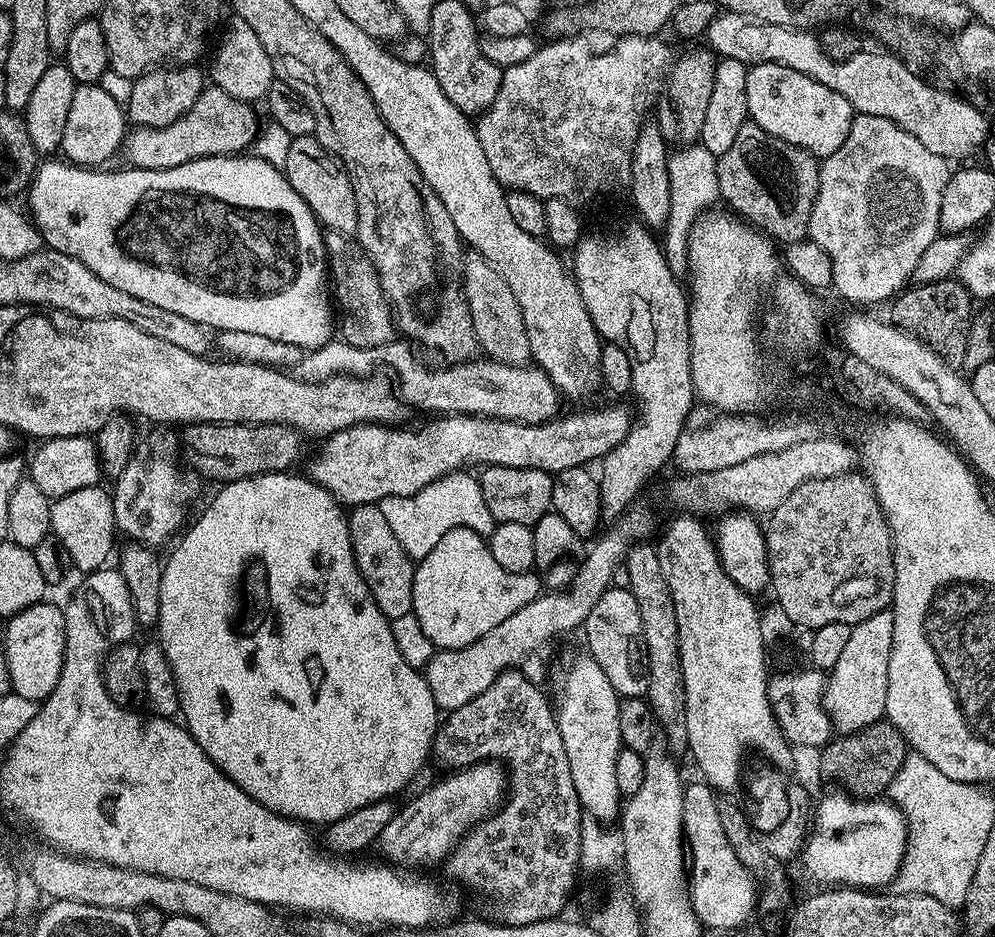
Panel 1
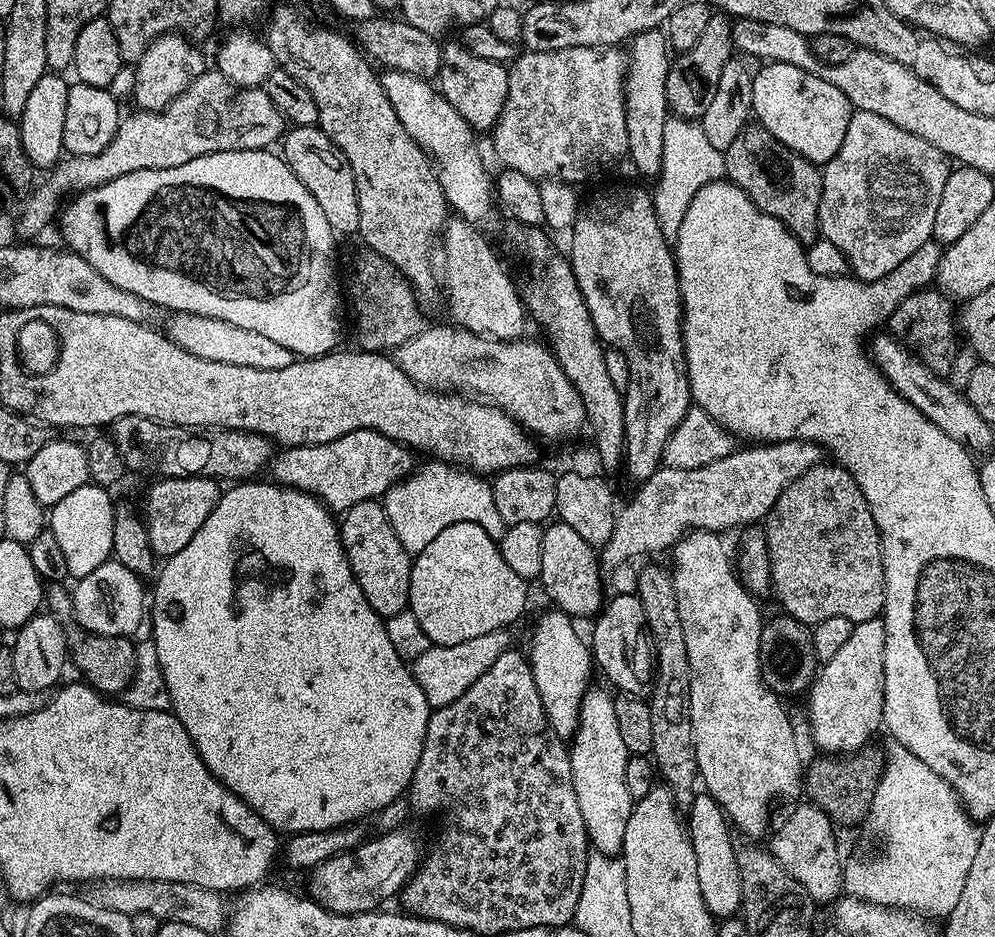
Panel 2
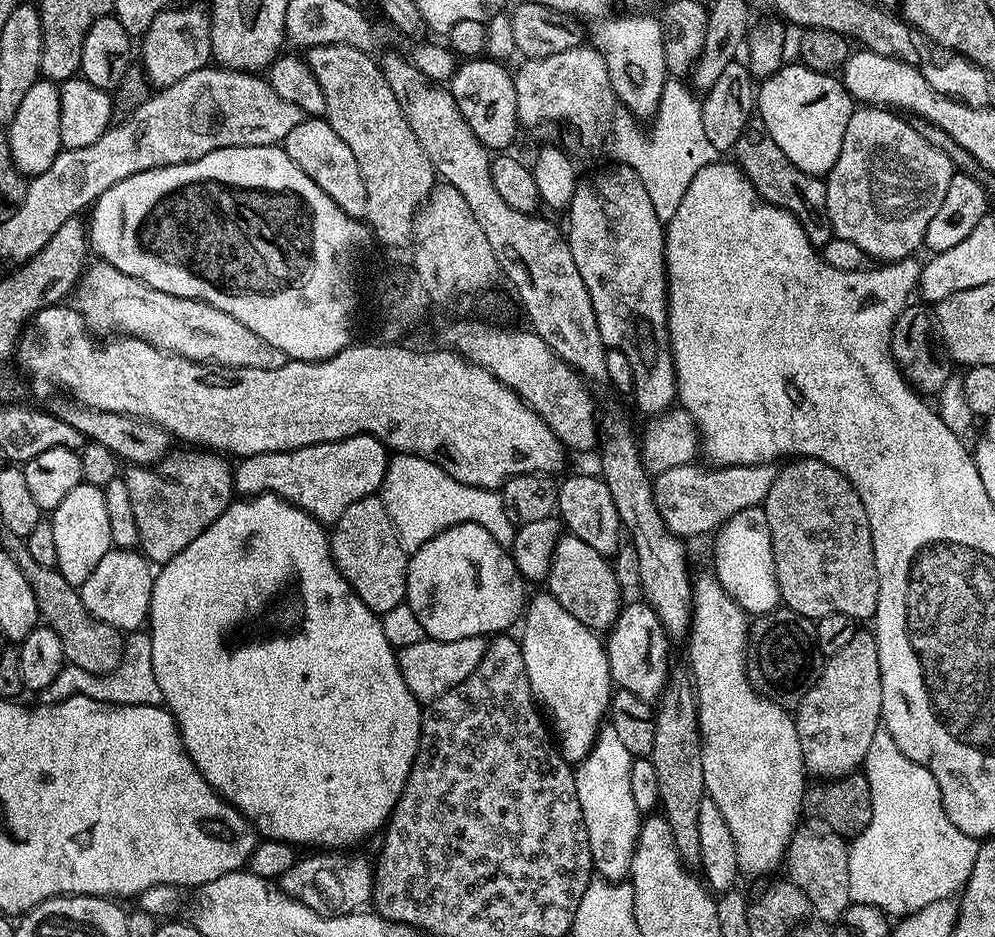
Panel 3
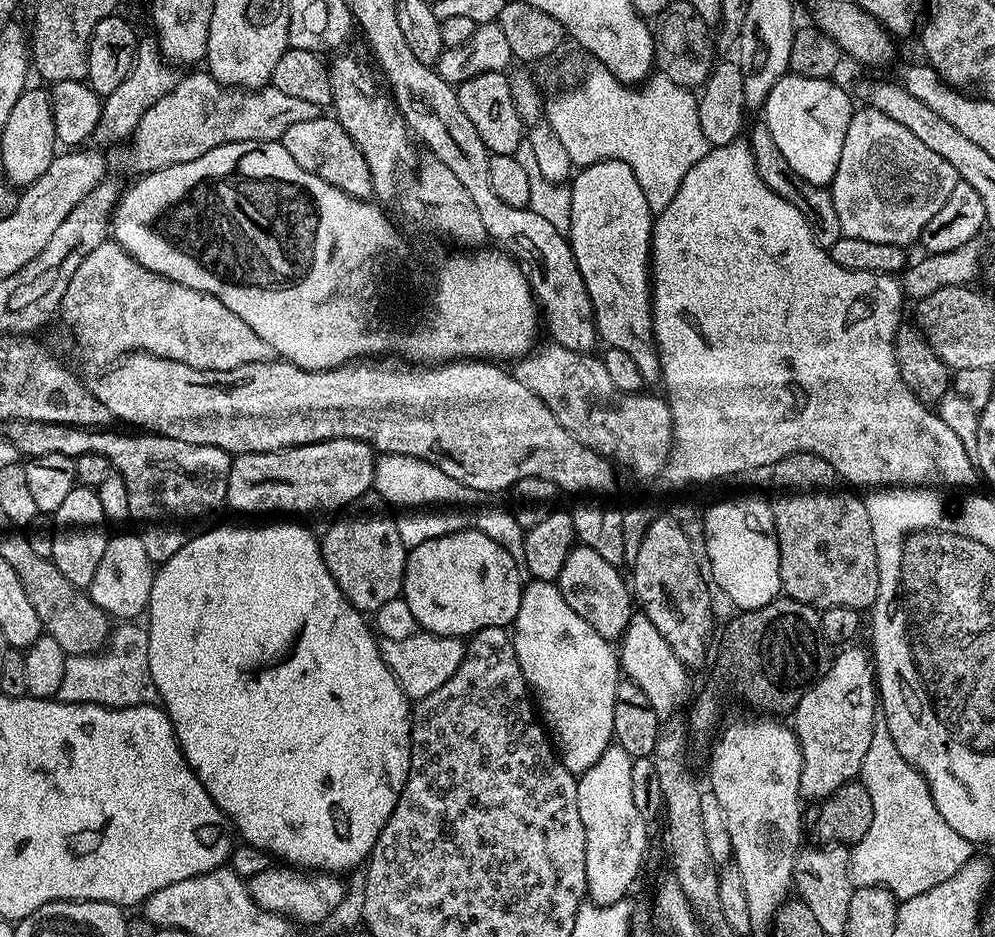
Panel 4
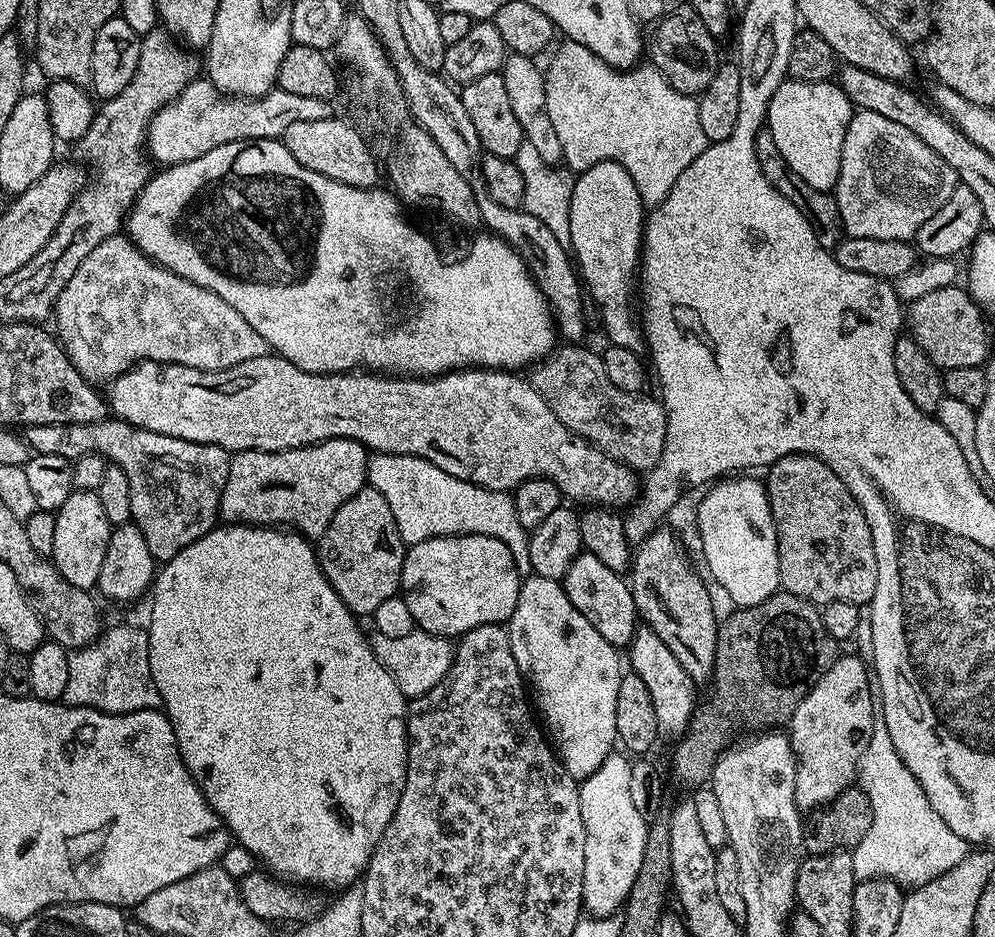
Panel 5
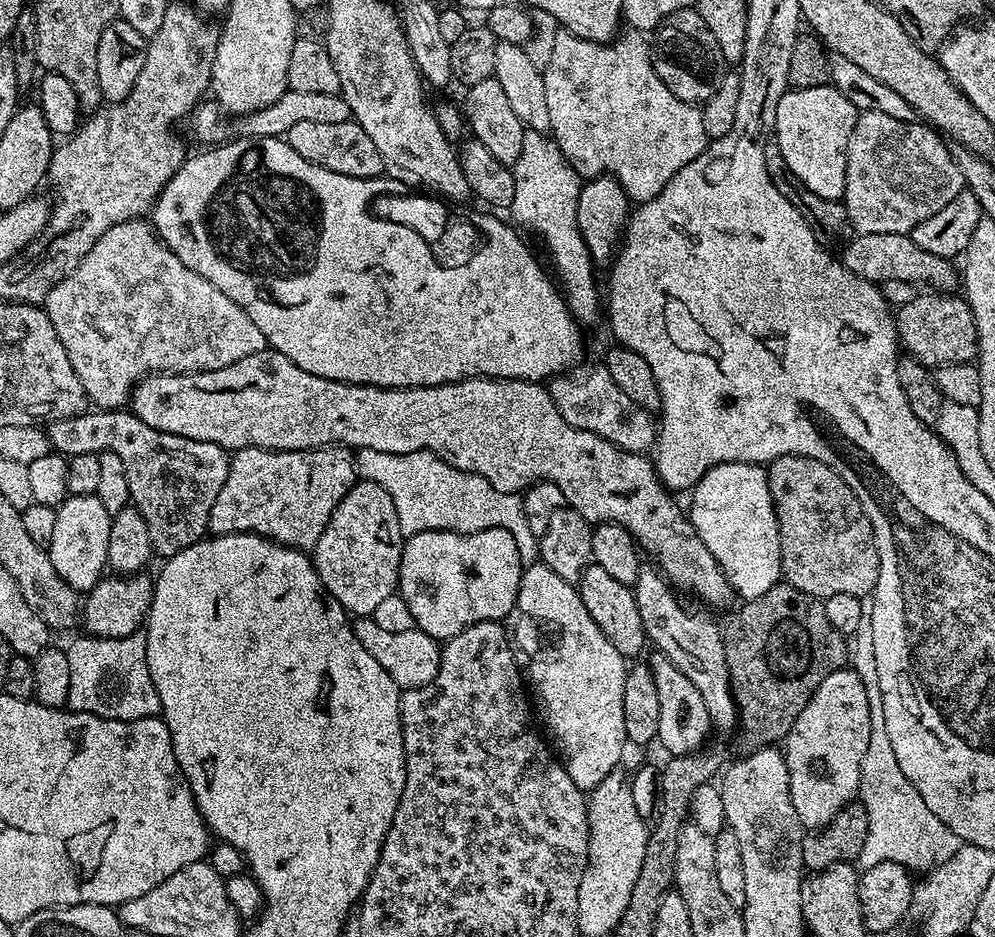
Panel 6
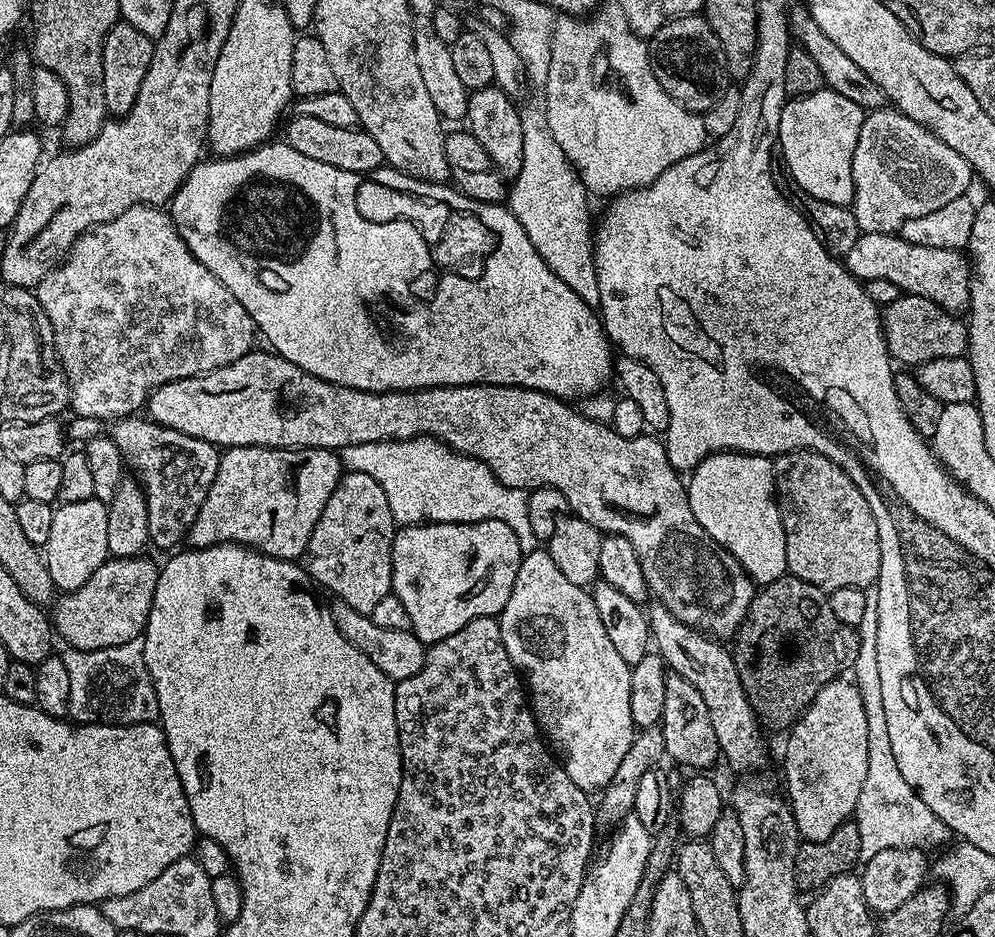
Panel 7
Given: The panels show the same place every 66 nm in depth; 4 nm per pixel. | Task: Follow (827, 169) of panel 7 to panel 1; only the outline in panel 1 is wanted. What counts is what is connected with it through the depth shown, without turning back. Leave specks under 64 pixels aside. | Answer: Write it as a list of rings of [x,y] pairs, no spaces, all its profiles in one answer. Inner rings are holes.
[[[751,65],[746,78],[746,102],[751,123],[762,126],[762,130],[774,134],[774,138],[782,138],[794,146],[804,148],[817,158],[834,154],[834,150],[838,150],[838,146],[842,146],[842,142],[846,142],[846,134],[850,134],[854,115],[850,102],[846,102],[846,98],[842,98],[842,94],[830,90],[830,86],[822,86],[822,82],[814,82],[814,78],[810,78],[806,74],[798,74],[798,70],[790,70],[786,66]]]

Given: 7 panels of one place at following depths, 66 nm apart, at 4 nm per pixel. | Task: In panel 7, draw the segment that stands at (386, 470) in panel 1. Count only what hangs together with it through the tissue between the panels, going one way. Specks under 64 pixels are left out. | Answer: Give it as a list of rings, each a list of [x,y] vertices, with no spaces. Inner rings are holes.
[[[230,448],[220,457],[216,477],[200,503],[196,520],[186,533],[193,549],[217,545],[247,546],[275,560],[299,561],[308,549],[310,534],[342,475],[342,460],[330,448]]]

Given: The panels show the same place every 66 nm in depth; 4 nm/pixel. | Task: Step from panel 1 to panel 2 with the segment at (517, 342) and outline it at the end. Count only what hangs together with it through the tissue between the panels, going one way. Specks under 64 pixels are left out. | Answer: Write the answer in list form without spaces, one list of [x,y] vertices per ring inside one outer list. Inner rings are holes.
[[[452,218],[445,223],[442,229],[442,240],[444,236],[444,288],[448,296],[448,312],[453,316],[455,323],[459,327],[466,329],[467,332],[474,332],[479,336],[486,336],[489,340],[518,340],[525,335],[524,332],[524,320],[526,321],[526,309],[524,307],[524,302],[522,299],[521,289],[518,284],[512,281],[512,276],[510,273],[504,269],[504,264],[502,261],[496,257],[496,252],[494,249],[488,245],[487,240],[484,238],[483,234],[479,232],[477,225],[471,220],[461,220],[459,218]]]

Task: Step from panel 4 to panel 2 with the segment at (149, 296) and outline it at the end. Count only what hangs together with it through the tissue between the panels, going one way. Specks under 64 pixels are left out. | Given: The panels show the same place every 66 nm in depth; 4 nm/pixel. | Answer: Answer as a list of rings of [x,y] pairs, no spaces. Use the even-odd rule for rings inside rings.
[[[177,312],[171,319],[172,325],[166,328],[170,339],[182,346],[182,350],[210,362],[254,366],[254,370],[282,370],[298,359],[296,353],[286,350],[286,346],[265,338],[263,334],[258,334],[258,330],[242,330],[242,326],[234,326],[234,322],[199,316],[193,312]]]

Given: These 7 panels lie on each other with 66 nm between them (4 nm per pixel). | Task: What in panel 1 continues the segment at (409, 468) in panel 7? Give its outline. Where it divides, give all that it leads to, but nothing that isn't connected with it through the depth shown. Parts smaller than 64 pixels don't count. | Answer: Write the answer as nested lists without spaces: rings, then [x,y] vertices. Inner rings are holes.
[[[461,470],[446,474],[430,482],[428,486],[422,486],[418,494],[387,496],[380,500],[379,506],[386,523],[390,530],[394,530],[398,542],[402,542],[402,550],[406,550],[412,561],[419,562],[426,558],[426,554],[430,554],[430,550],[438,546],[442,536],[455,528],[469,528],[485,538],[491,536],[496,529],[494,514],[490,514],[486,498],[482,498],[479,479],[468,472],[471,471]]]

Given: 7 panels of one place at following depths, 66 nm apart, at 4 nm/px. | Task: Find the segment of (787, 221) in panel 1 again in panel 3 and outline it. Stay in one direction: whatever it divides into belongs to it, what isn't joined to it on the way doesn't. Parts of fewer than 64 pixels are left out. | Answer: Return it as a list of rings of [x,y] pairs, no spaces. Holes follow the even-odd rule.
[[[760,119],[749,120],[746,130],[742,130],[734,149],[734,160],[762,199],[798,218],[802,230],[806,230],[806,238],[810,238],[817,250],[823,249],[826,241],[832,239],[832,227],[826,210],[825,181],[798,170],[798,166],[794,166],[794,162],[778,150],[774,138],[770,138],[770,130],[766,130]]]

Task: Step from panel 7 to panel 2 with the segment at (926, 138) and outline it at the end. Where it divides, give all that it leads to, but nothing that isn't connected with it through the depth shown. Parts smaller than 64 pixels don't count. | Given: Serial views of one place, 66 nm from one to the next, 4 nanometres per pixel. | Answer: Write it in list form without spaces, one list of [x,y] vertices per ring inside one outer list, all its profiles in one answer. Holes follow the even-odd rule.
[[[853,111],[850,126],[846,126],[846,138],[842,138],[842,146],[838,146],[838,154],[834,154],[834,158],[830,158],[822,168],[822,198],[818,206],[820,236],[834,242],[834,246],[838,246],[838,250],[842,250],[844,259],[848,261],[851,275],[855,279],[877,280],[890,274],[892,270],[898,270],[898,266],[902,266],[902,262],[906,262],[906,258],[910,258],[910,254],[914,254],[914,250],[918,250],[918,246],[922,246],[927,240],[932,239],[934,213],[938,210],[938,201],[942,198],[942,189],[946,186],[949,171],[949,157],[939,152],[930,142],[910,134],[910,130],[902,130],[902,126],[894,126],[894,122],[886,122],[886,118],[882,118],[878,114]]]

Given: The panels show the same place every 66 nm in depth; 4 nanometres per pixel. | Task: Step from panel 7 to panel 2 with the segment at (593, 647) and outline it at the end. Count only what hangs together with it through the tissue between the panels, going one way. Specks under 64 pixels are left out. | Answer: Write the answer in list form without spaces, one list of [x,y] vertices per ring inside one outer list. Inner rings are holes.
[[[559,610],[551,611],[545,614],[544,621],[532,632],[530,663],[534,686],[538,686],[548,724],[559,740],[568,742],[575,737],[576,728],[580,725],[580,707],[584,695],[593,683],[594,661],[592,649],[586,643],[585,637],[583,640],[579,630],[572,625],[575,624],[573,617]]]

